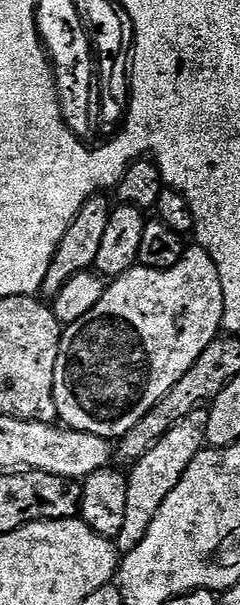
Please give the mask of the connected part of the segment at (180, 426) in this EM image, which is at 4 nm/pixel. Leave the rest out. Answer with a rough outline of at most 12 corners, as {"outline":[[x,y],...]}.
{"outline":[[208,407],[179,418],[128,469],[115,538],[135,550],[207,447]]}

